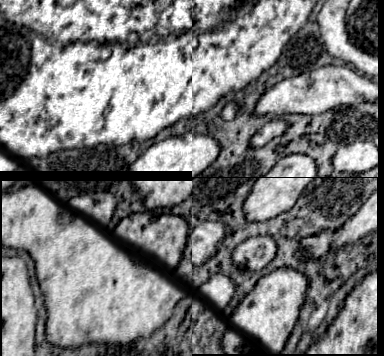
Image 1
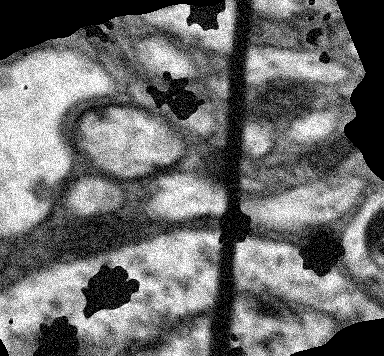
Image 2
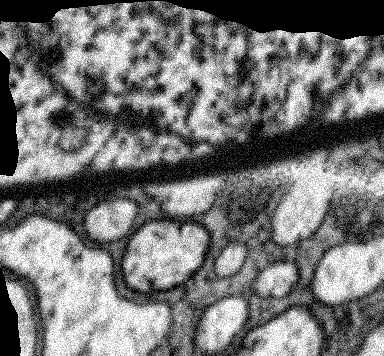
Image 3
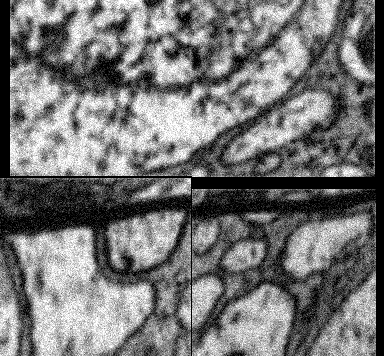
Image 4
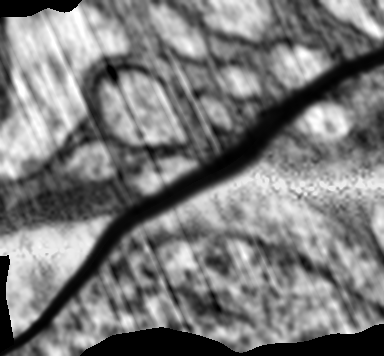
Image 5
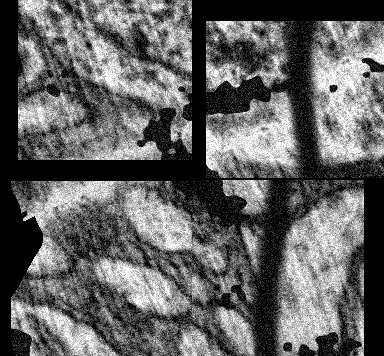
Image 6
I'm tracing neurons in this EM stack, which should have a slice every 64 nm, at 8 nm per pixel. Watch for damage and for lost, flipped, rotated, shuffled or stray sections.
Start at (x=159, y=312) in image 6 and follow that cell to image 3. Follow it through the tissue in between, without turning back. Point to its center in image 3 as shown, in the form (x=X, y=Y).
(x=346, y=274)

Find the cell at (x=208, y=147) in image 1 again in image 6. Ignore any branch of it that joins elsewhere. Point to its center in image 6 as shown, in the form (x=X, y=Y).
(x=245, y=190)

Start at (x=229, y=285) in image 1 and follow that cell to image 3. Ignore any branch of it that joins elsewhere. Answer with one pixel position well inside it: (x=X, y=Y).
(x=220, y=323)

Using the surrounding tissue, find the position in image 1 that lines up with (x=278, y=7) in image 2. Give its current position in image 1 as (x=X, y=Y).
(x=363, y=284)

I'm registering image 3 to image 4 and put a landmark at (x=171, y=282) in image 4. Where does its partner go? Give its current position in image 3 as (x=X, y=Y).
(x=181, y=305)

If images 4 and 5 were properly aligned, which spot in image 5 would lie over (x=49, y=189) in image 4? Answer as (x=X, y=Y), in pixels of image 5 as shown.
(x=59, y=211)

